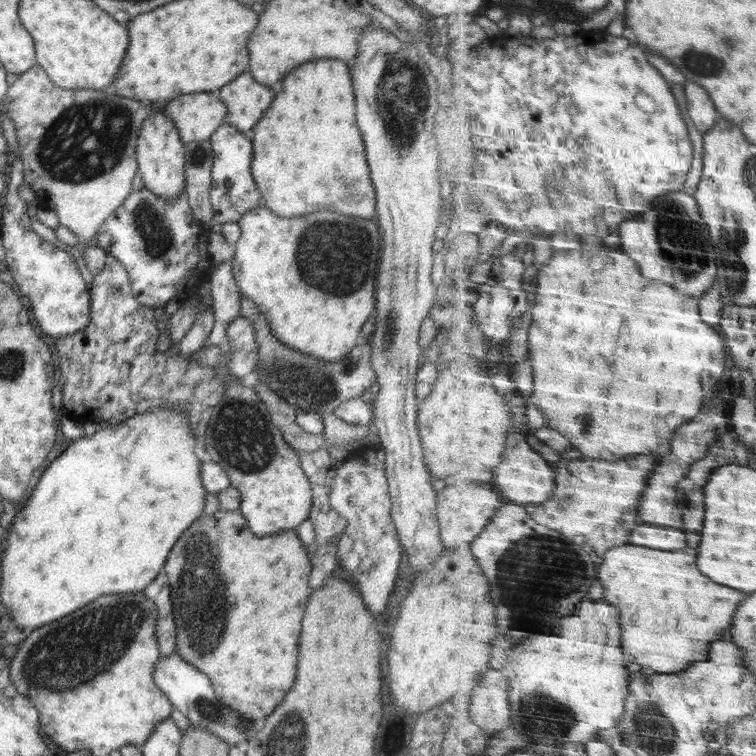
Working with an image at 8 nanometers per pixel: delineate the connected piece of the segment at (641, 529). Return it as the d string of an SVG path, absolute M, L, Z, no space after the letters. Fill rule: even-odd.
M641 522L629 536L638 546L662 548L662 550L682 550L688 546L686 530Z

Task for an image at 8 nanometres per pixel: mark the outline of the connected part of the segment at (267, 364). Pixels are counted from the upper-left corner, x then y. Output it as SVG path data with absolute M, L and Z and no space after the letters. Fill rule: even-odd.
M242 297L240 306L241 316L246 317L255 328L259 348L258 382L266 382L271 391L276 392L295 408L295 412L304 409L319 414L332 413L340 403L346 399L360 397L364 390L368 390L377 381L373 366L370 366L371 360L368 360L368 356L364 354L366 341L361 341L361 346L356 345L348 356L344 355L337 361L308 356L286 346L273 335L266 317L259 312L253 300Z

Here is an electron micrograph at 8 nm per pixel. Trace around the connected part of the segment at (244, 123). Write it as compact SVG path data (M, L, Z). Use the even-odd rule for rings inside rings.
M245 72L219 88L217 94L227 108L223 122L249 133L276 96L276 87L260 84Z

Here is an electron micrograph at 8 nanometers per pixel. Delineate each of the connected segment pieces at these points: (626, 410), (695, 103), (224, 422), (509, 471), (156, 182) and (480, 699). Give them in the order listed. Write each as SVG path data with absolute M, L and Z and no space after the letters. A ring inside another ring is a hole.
M612 246L608 250L600 250L594 254L594 252L580 248L572 252L558 253L546 262L538 274L538 291L536 292L538 298L531 309L534 321L528 334L529 359L533 365L534 378L536 378L530 401L539 407L543 415L548 417L549 424L546 426L564 434L574 444L574 449L580 450L587 458L608 461L622 461L632 454L668 453L678 430L701 415L706 400L713 398L717 392L716 386L728 374L728 340L720 326L716 326L718 328L716 330L714 326L710 326L702 320L700 298L678 292L678 290L674 290L674 286L670 286L662 280L646 278L640 270L641 264L628 256L624 250L622 247L620 250L616 250Z
M694 82L688 84L689 111L699 131L705 135L715 127L718 112L714 100L710 98L708 90L696 86Z
M228 371L226 374L226 380L221 379L225 393L213 407L212 417L205 430L209 442L204 444L204 448L212 461L226 471L230 485L240 493L240 514L246 519L248 528L254 534L268 536L295 530L302 521L307 520L313 503L310 482L300 466L300 457L283 440L280 430L272 423L268 409L258 398L256 391L252 387L243 386L241 378Z
M527 431L511 433L506 448L506 456L502 464L490 472L495 488L500 488L504 496L508 496L514 503L528 505L532 503L544 504L552 502L558 490L556 465L552 464L542 454L538 453L527 440ZM496 474L496 476L494 476ZM500 482L500 484L498 484Z
M157 110L142 123L135 144L135 155L137 171L144 186L158 198L172 200L185 192L185 144L180 140L173 120L165 112Z
M500 670L486 672L484 680L468 699L476 724L482 724L488 736L506 730L512 724L510 710L510 680Z

